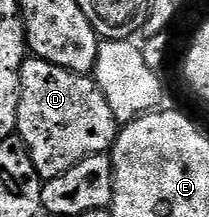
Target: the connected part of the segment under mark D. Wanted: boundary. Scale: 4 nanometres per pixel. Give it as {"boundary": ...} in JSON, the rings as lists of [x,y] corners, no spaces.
{"boundary":[[[28,58],[22,63],[20,70],[20,106],[18,107],[17,136],[28,146],[32,162],[36,170],[42,175],[43,181],[56,178],[64,174],[64,170],[72,170],[76,162],[89,156],[101,156],[109,153],[118,141],[120,125],[108,106],[108,98],[94,81],[93,75],[81,76],[75,72],[64,70],[47,60]]]}

